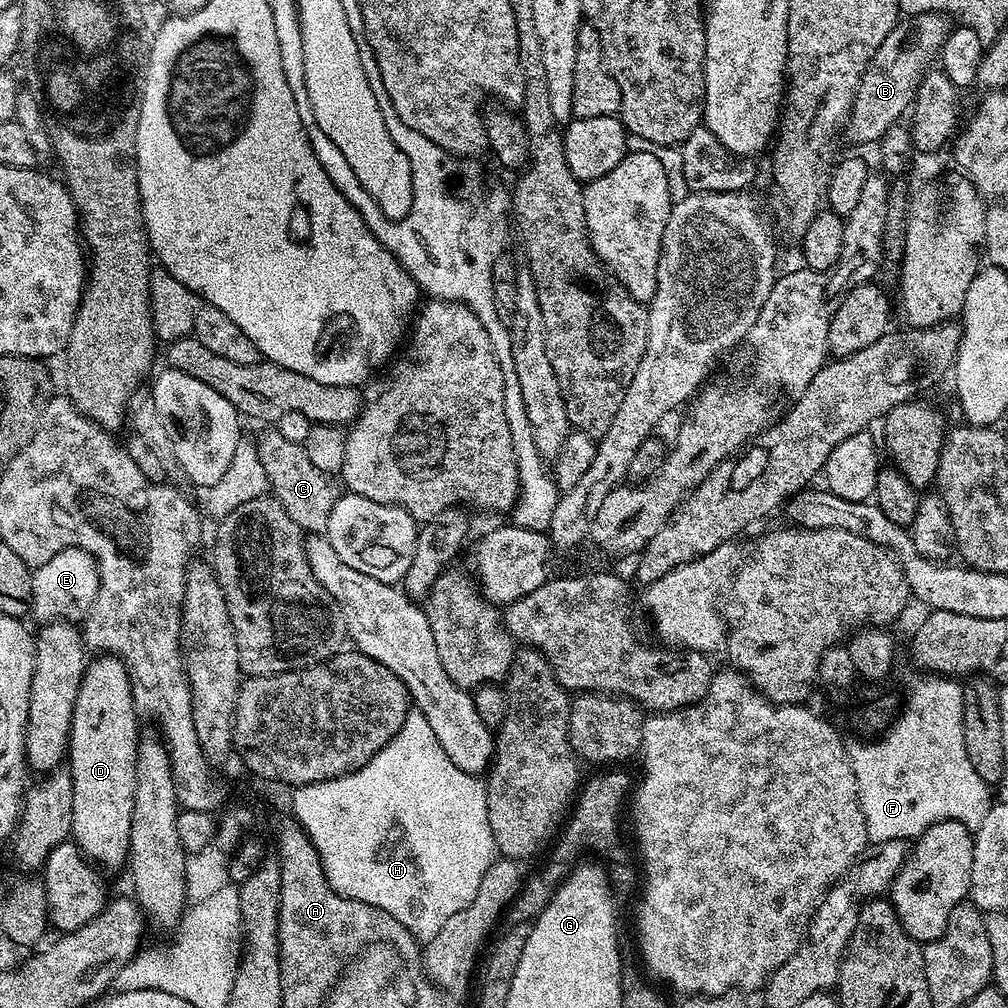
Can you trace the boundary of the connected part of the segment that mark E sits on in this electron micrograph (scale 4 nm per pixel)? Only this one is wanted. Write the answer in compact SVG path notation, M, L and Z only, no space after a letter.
M81 548L58 550L58 554L50 558L50 562L39 565L32 572L31 615L33 617L36 615L40 622L51 622L57 618L79 621L87 617L99 588L100 577L96 559L92 555Z

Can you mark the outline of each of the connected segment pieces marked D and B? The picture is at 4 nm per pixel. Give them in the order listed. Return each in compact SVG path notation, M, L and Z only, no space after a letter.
M100 654L97 660L89 659L80 680L76 705L72 711L72 731L68 737L67 763L74 786L74 814L71 839L91 861L102 864L123 865L128 858L130 822L134 814L136 789L136 747L142 732L136 729L138 709L132 697L132 687L126 666L118 656Z
M923 12L917 16L905 15L897 19L894 30L886 34L882 46L870 58L866 70L860 79L860 85L852 99L852 108L846 117L846 132L852 144L875 145L890 130L890 126L901 119L900 116L912 107L912 99L916 97L917 83L929 71L928 64L940 55L944 38L950 31L947 16L938 12Z

